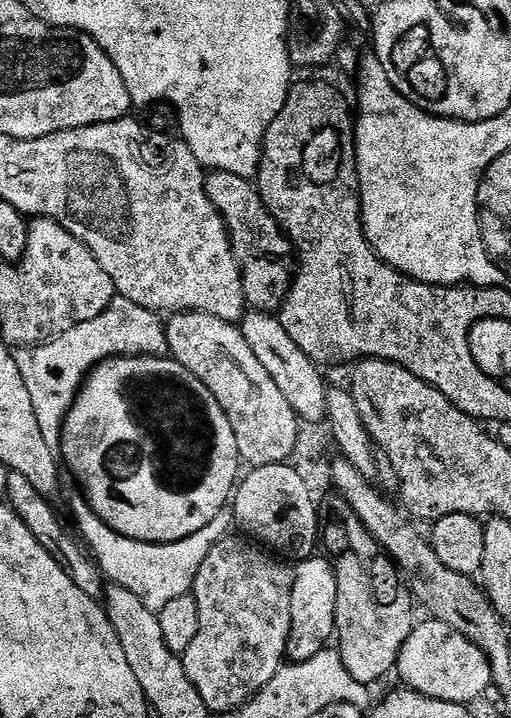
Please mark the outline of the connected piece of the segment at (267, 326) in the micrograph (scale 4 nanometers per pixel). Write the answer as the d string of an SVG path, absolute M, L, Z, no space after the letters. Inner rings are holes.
M249 311L241 321L240 329L248 345L254 350L270 378L278 385L278 390L285 395L286 402L299 416L302 422L320 423L327 417L328 384L325 384L319 365L301 350L290 334L286 333L279 317L267 312Z

